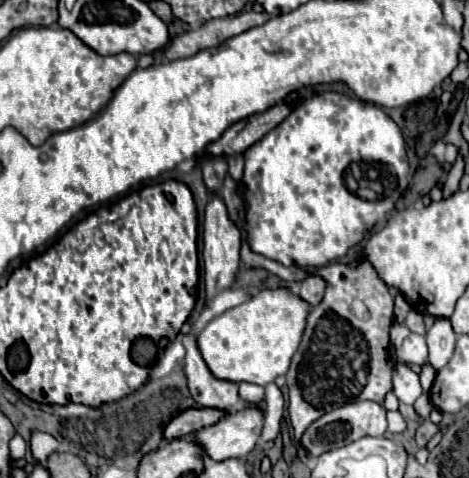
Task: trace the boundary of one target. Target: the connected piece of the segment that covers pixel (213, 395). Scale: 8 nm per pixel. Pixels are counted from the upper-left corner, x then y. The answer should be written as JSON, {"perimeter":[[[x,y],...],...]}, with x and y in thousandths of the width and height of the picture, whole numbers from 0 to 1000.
{"perimeter":[[[392,699],[388,715],[397,728],[392,778],[401,791],[401,812],[405,812],[409,833],[439,854],[465,854],[478,862],[499,858],[503,845],[512,841],[507,803],[490,795],[469,795],[443,774],[422,732],[414,699]]]}

